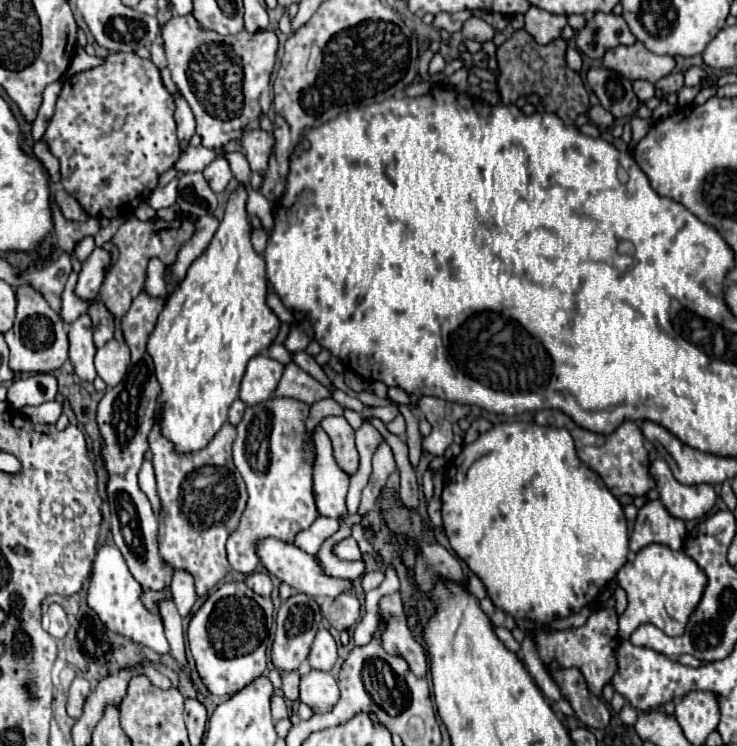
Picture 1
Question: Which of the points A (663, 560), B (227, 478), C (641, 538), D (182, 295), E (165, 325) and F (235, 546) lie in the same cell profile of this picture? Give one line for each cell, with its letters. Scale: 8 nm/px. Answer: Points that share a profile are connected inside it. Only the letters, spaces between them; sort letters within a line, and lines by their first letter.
A
B
C
D E
F

